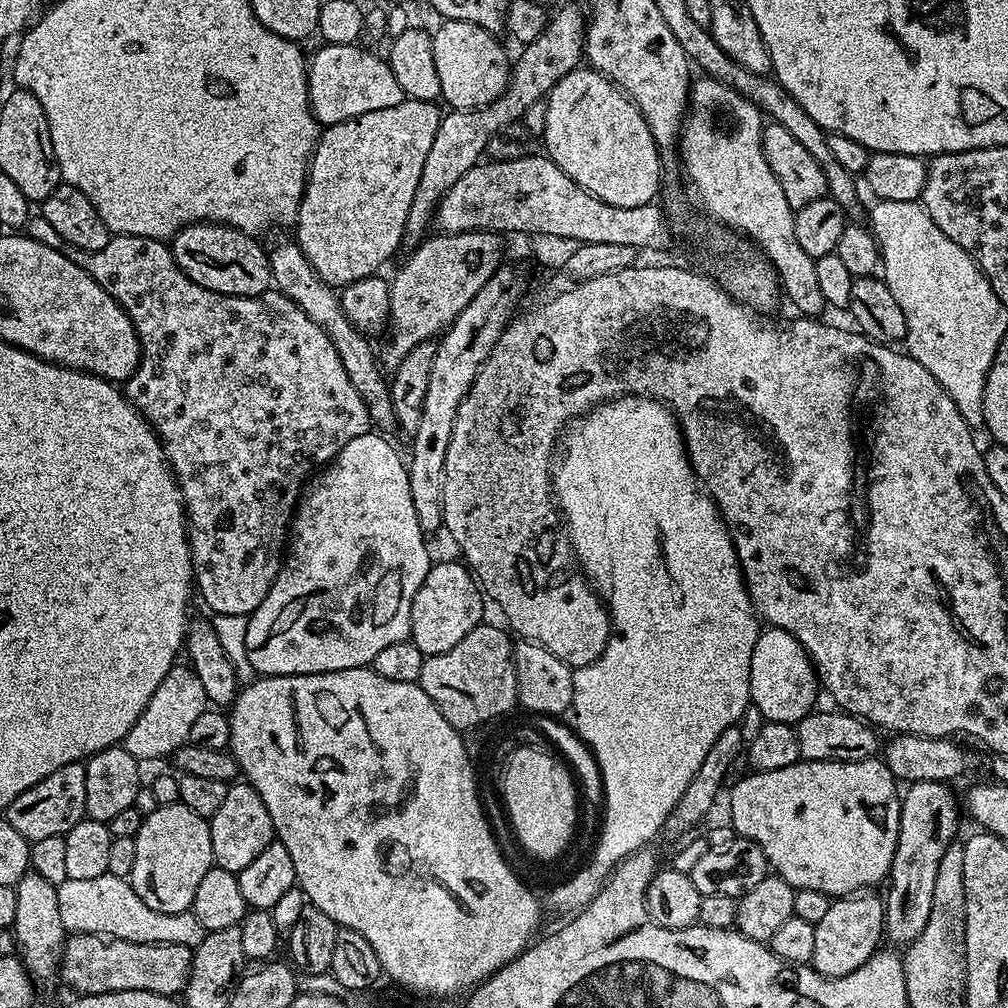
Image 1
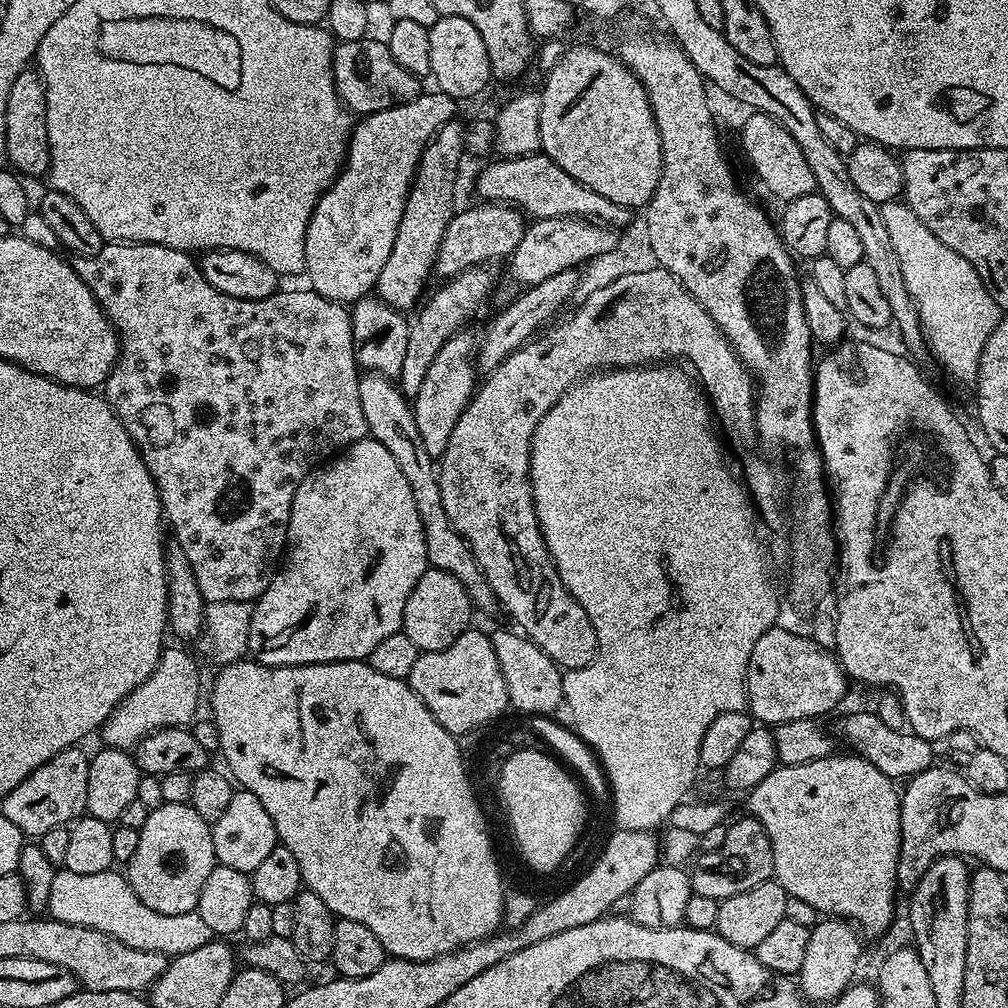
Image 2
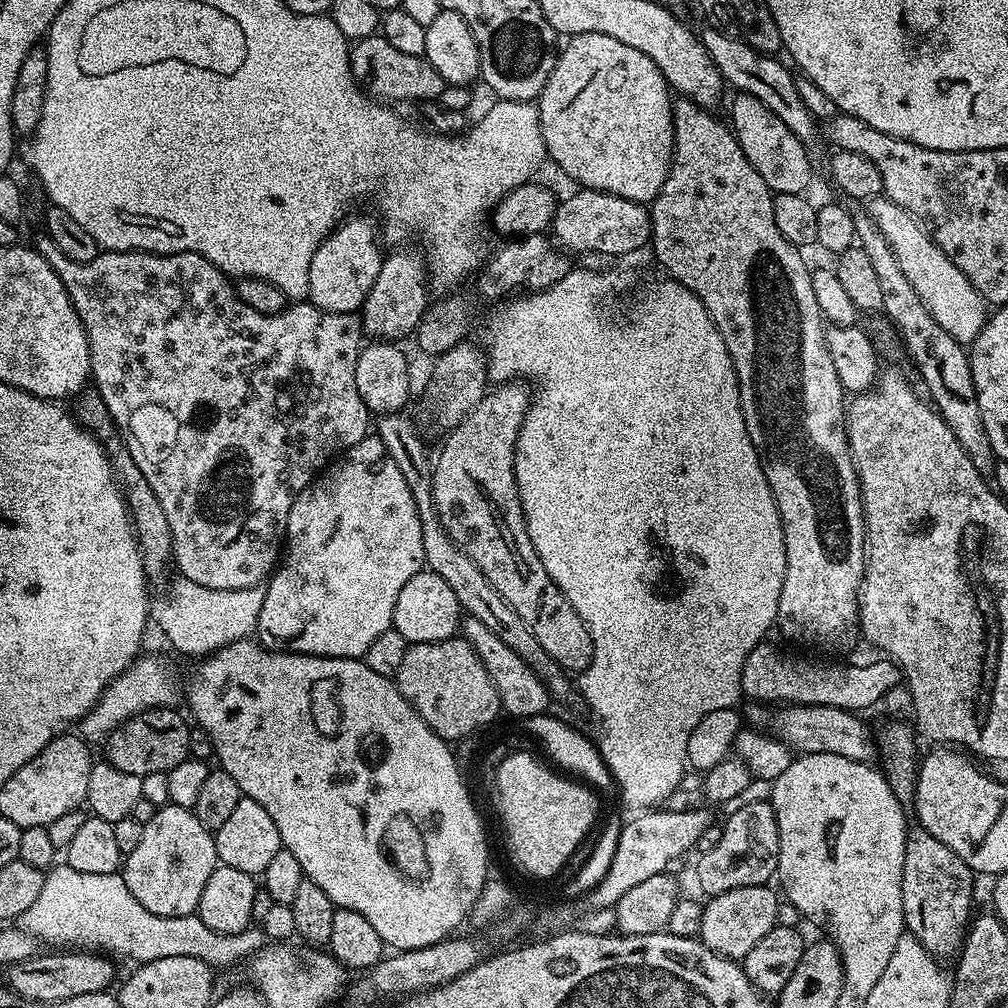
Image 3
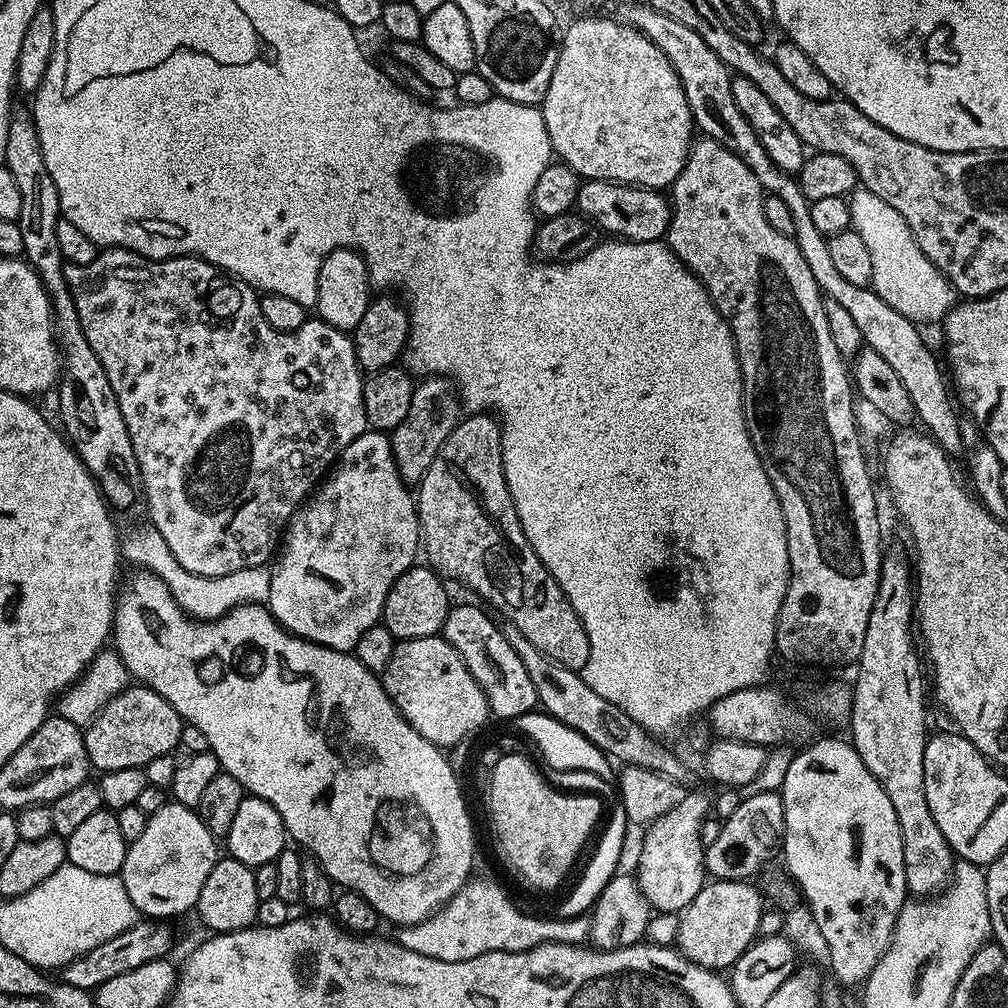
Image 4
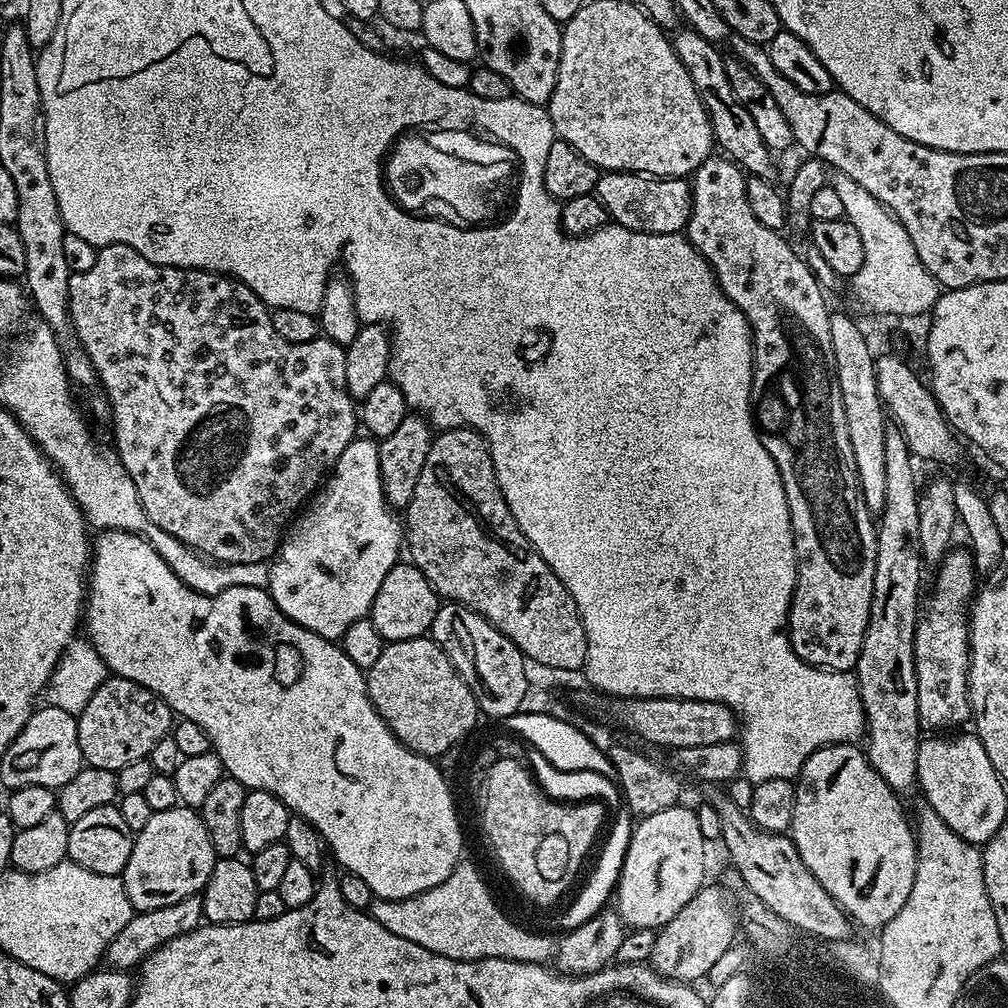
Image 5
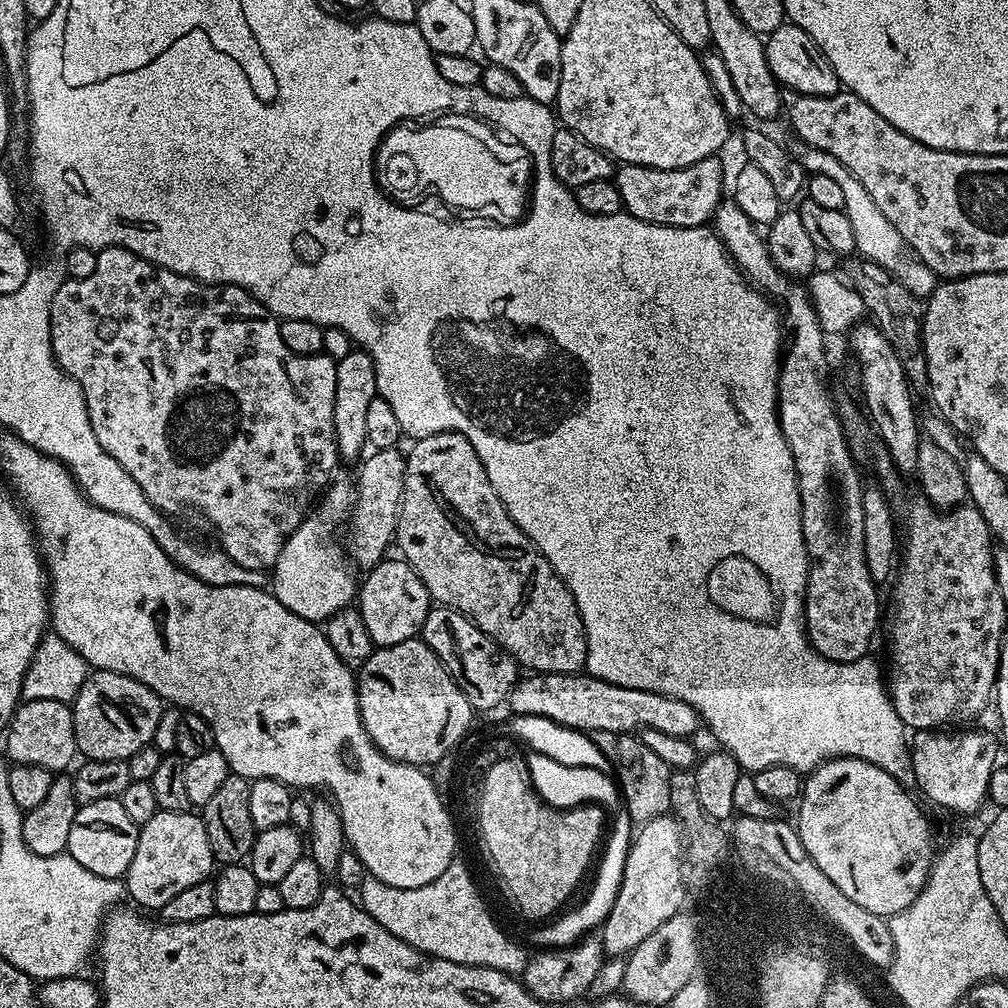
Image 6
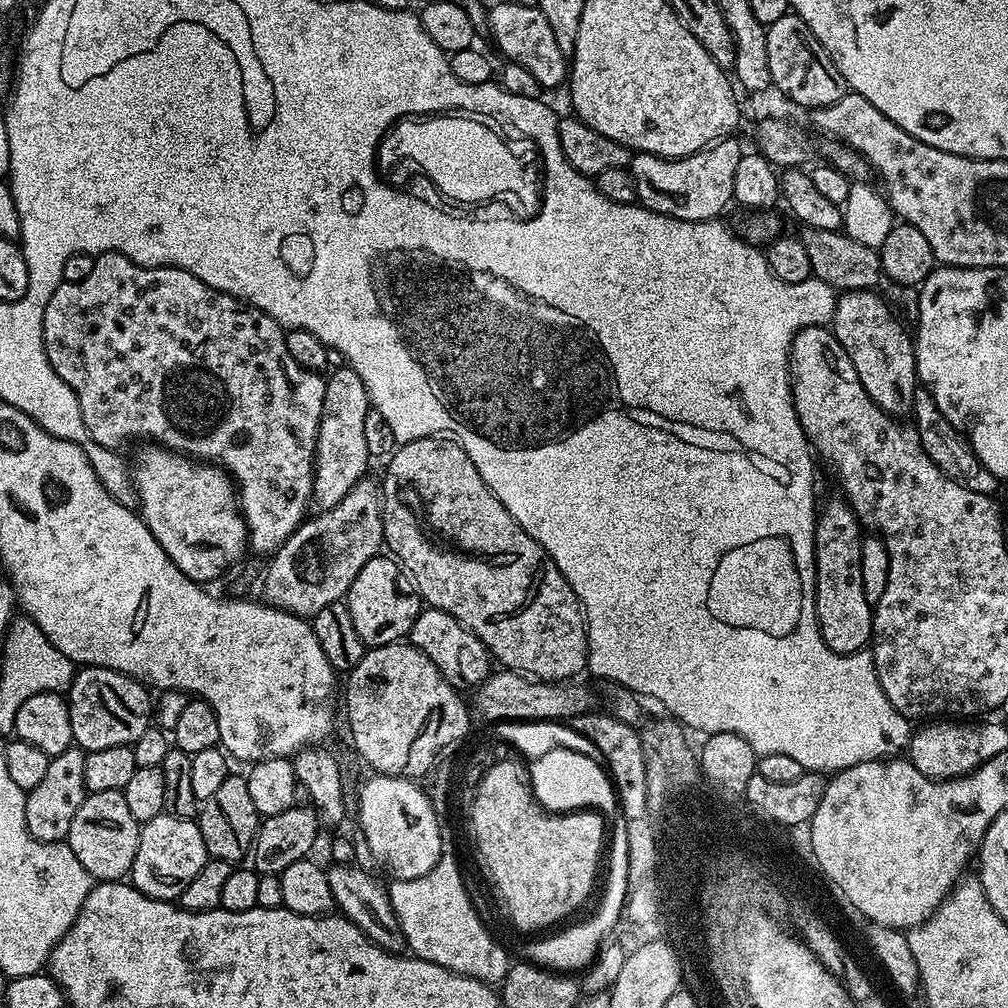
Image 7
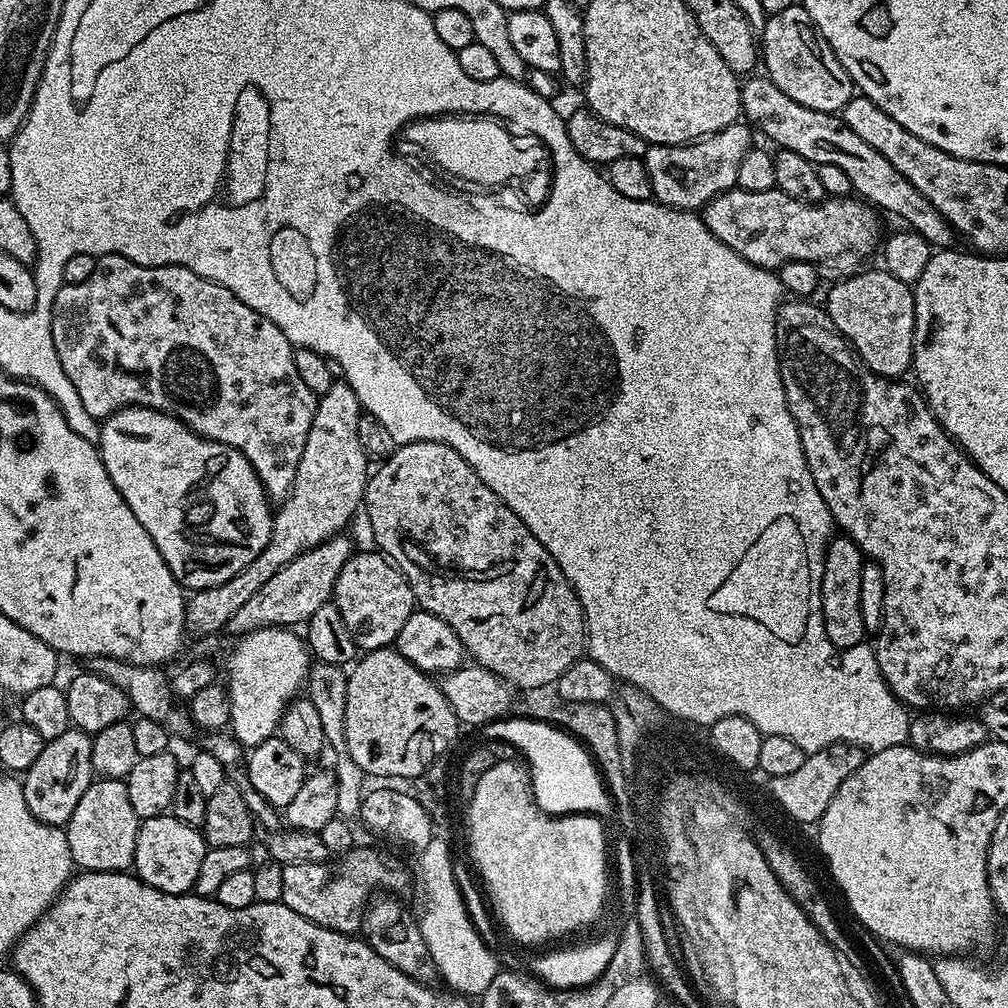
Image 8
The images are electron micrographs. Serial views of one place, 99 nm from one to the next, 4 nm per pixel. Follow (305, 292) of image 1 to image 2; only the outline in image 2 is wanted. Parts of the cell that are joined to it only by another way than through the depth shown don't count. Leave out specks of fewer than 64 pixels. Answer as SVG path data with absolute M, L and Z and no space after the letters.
M370 372L361 375L358 382L358 402L362 402L362 414L366 414L368 436L382 442L382 446L390 450L394 462L398 462L398 470L402 470L402 475L406 477L406 482L414 494L414 506L418 506L418 518L424 524L429 565L438 570L446 570L446 574L454 574L454 578L462 582L468 597L472 599L473 609L492 607L495 609L498 601L490 582L484 577L484 571L478 566L468 543L446 518L440 493L438 464L433 456L426 454L422 434L418 434L418 422L414 422L409 397L405 396L389 377Z

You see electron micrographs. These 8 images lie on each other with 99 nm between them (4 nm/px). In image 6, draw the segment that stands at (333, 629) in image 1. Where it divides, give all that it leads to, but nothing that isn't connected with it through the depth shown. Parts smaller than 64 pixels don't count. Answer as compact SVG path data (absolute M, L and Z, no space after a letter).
M351 483L335 484L323 493L324 505L320 509L317 507L300 523L298 530L290 534L278 554L275 566L270 569L272 595L278 598L278 602L282 602L282 606L286 606L286 610L313 622L328 620L338 610L349 607L358 596L357 573L350 563L341 537L340 540L336 537L340 523L342 528L349 519L354 503L354 488Z

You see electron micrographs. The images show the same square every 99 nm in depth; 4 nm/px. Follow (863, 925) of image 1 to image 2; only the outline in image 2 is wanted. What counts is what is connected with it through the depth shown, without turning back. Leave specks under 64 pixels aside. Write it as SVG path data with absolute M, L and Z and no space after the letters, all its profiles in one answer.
M824 918L812 925L810 942L806 942L806 954L798 973L798 988L803 999L827 1005L852 987L860 964L860 940L861 933L846 920Z

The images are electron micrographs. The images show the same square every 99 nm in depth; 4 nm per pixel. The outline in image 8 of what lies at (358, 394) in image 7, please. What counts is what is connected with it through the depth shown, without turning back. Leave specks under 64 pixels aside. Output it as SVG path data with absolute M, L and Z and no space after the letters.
M338 382L334 386L330 386L330 390L326 390L326 394L318 397L314 422L310 426L310 434L306 438L302 458L298 462L298 474L294 478L292 493L275 509L272 517L272 537L266 550L262 550L262 554L258 554L258 558L254 558L254 562L250 562L250 566L246 566L246 570L242 570L237 576L230 578L230 582L197 589L187 599L185 627L189 633L194 632L204 636L207 632L216 632L219 628L225 629L235 611L244 605L264 583L270 582L270 578L274 578L274 574L278 574L278 570L282 570L282 566L294 562L294 558L298 558L298 554L308 551L309 548L318 546L343 533L344 527L351 522L352 515L356 511L358 513L361 511L364 491L370 475L370 467L368 468L370 457L362 450L362 442L358 442L358 422L361 415L362 409L358 402L358 394L354 394L354 390L349 384Z

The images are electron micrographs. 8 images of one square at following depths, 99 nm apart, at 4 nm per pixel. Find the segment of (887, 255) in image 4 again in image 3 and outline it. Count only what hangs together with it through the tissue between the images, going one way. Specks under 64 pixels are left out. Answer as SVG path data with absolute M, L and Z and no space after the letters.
M877 198L867 201L866 211L890 242L898 258L898 266L906 278L910 278L910 286L918 290L918 298L926 302L926 310L934 314L934 322L938 322L938 326L942 326L942 330L946 330L946 334L950 334L960 344L971 345L983 330L990 308L978 290L970 286L970 278L966 278L966 274L962 274L962 270L958 270L958 266L954 266L946 254L942 254L942 250L921 228L920 223L909 212L902 210L902 206L887 198Z

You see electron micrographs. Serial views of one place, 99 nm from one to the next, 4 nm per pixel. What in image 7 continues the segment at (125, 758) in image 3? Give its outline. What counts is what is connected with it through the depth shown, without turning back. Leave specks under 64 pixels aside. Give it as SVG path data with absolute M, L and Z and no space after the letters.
M85 665L74 675L66 693L73 743L85 753L113 746L131 746L152 724L152 696L138 680L106 667Z

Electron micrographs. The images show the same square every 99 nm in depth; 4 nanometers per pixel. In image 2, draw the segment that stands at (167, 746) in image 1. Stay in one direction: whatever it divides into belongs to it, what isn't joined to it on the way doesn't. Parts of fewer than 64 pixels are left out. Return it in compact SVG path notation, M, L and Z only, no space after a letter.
M165 647L156 668L106 718L98 736L110 748L135 749L141 740L162 728L178 728L193 723L200 704L200 668L188 652L180 648Z

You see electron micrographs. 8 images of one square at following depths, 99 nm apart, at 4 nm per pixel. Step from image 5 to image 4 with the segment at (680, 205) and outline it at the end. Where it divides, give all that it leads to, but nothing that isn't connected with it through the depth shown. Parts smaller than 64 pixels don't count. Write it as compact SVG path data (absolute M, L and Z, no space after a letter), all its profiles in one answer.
M584 180L576 195L575 207L596 223L601 233L621 240L634 242L654 242L664 240L668 234L668 223L672 217L669 197L663 191L654 188L641 188L638 184L615 184L613 180Z

